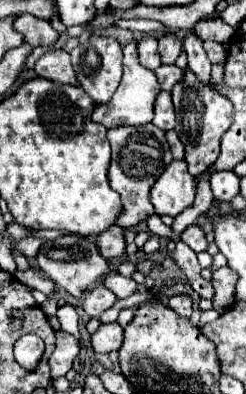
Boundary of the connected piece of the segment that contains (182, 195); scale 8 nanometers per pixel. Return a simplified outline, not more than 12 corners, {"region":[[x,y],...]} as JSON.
{"region":[[173,160],[149,196],[155,212],[177,216],[195,200],[195,178]]}

